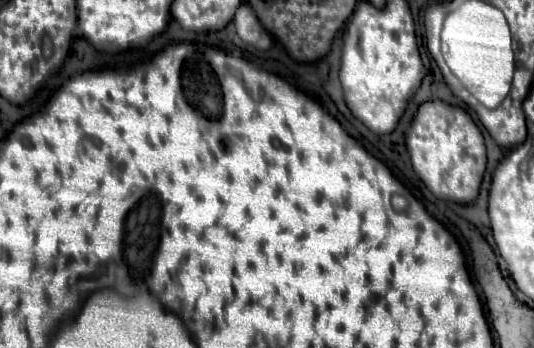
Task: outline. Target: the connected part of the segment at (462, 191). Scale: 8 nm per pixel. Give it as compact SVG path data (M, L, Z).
M441 100L425 102L409 128L407 150L413 170L437 198L457 204L473 204L477 200L487 168L487 154L483 136L465 110L447 106Z

